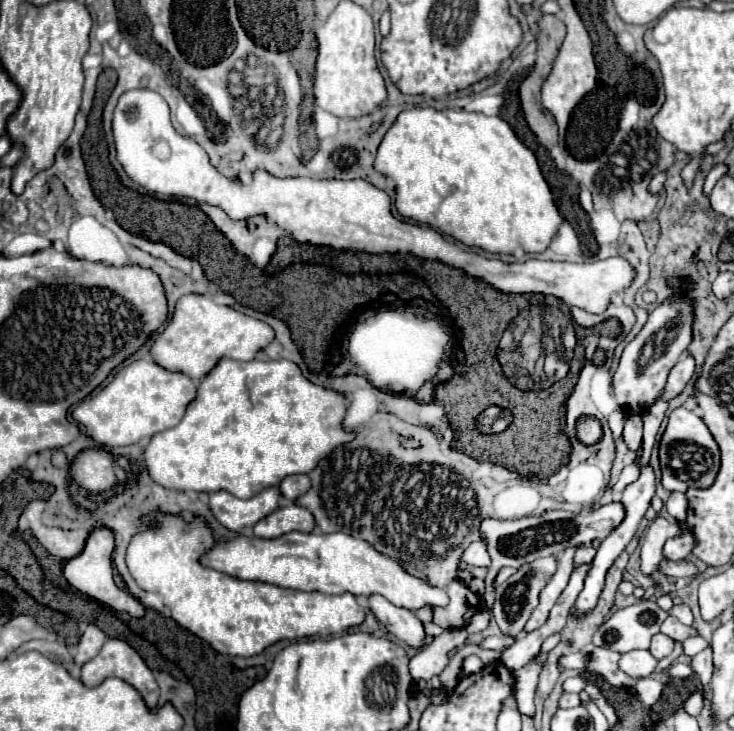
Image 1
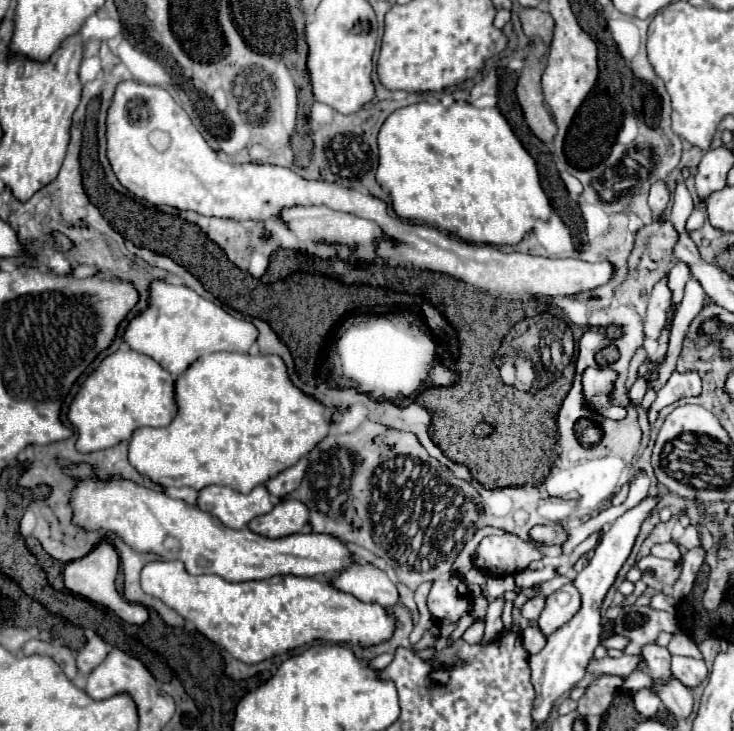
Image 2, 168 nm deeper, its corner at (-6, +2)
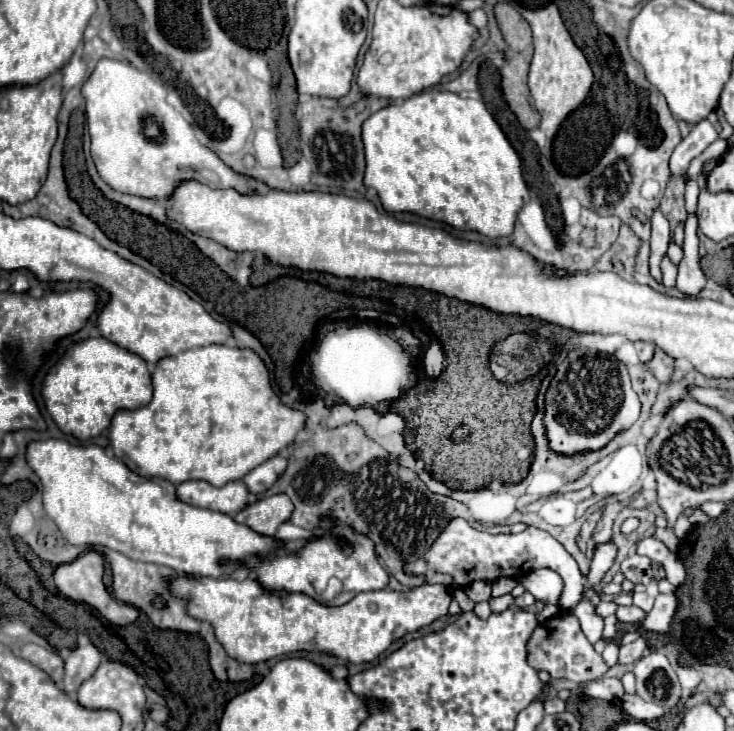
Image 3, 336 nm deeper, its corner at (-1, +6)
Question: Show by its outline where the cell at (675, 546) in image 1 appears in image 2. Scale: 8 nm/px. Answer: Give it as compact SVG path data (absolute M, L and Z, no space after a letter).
M661 543L661 545L653 545L653 547L651 547L651 555L661 557L661 559L671 559L671 561L675 561L675 563L681 559L679 547L677 547L675 543Z

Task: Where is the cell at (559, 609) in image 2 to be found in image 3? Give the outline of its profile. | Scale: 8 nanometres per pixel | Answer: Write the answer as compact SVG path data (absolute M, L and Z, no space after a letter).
M534 569L534 571L526 573L520 579L520 583L536 597L536 601L540 601L544 605L560 603L564 581L552 569Z

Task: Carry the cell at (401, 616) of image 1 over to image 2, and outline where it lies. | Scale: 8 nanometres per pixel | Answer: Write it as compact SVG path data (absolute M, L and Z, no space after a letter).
M353 561L347 569L331 577L329 583L341 593L351 593L353 597L367 601L367 603L379 603L383 607L393 607L399 601L395 583L387 577L385 571L377 569L371 563Z

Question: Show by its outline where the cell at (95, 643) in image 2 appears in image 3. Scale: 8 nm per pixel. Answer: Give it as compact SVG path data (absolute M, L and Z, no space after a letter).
M92 643L72 649L66 659L66 675L64 675L64 687L62 687L64 693L74 697L78 687L94 675L96 667L102 663L102 659L104 659L104 655Z

